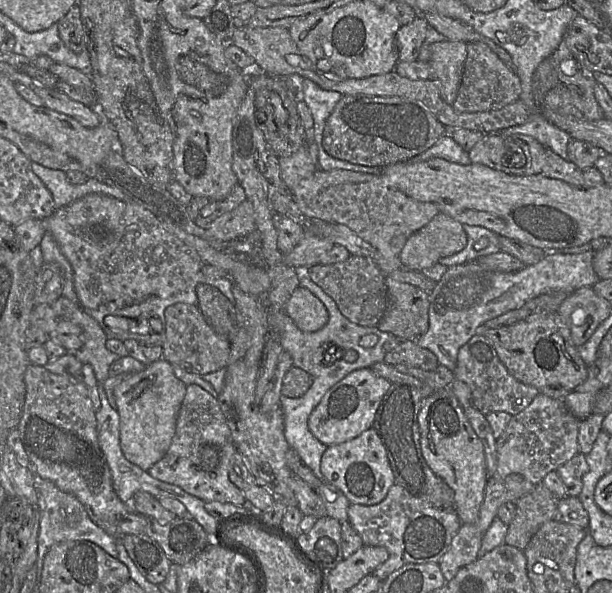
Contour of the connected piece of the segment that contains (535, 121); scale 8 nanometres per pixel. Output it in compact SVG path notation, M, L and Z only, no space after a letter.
M533 113L526 123L503 129L498 133L502 137L519 134L531 136L565 160L568 160L568 143L574 139L566 131L549 122L542 113Z

